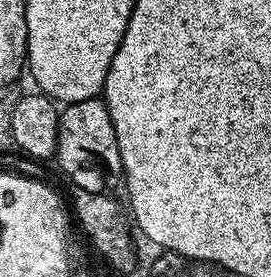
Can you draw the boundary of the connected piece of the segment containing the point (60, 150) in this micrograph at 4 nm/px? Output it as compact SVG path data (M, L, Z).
M85 99L81 103L66 105L57 117L57 151L55 161L70 176L73 182L86 186L97 186L101 172L120 181L123 162L119 154L119 142L115 138L115 126L111 122L104 99Z

